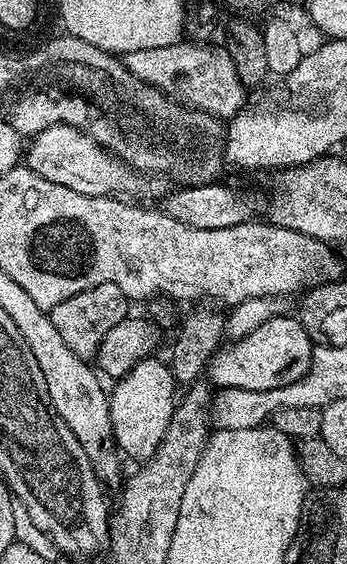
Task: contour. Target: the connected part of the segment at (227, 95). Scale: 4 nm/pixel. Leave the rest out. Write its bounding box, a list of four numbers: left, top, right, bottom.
[122,42,246,118]

